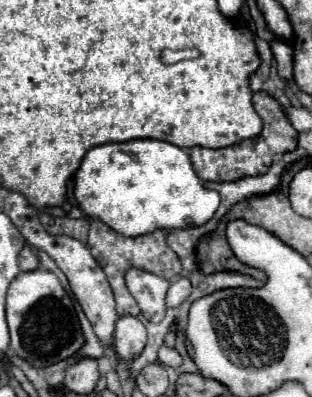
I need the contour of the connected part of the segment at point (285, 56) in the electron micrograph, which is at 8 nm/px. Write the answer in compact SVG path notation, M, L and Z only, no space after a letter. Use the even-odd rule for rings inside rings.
M280 39L270 43L272 55L278 65L278 75L284 79L292 79L292 47Z

